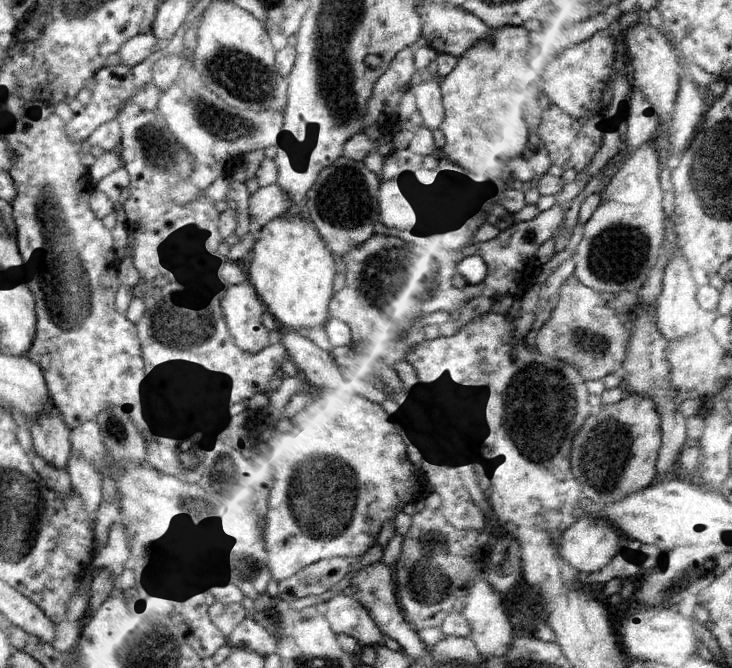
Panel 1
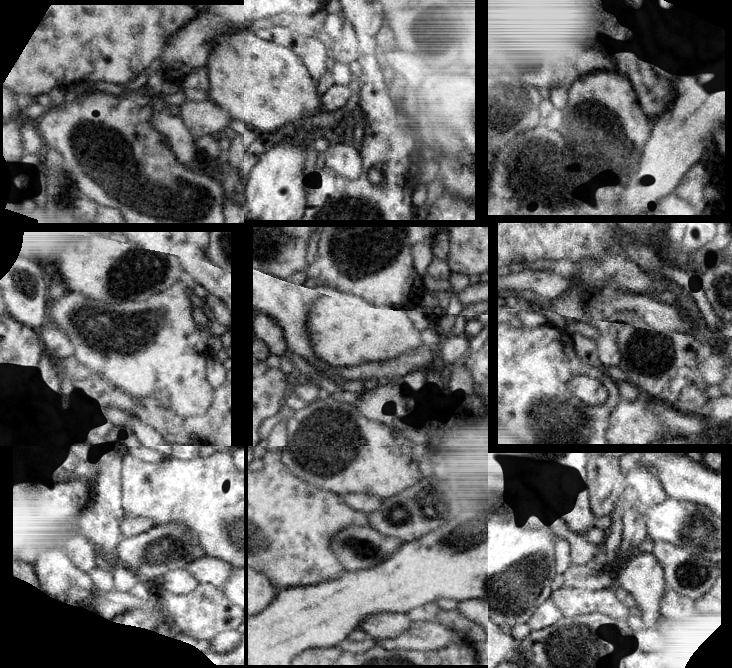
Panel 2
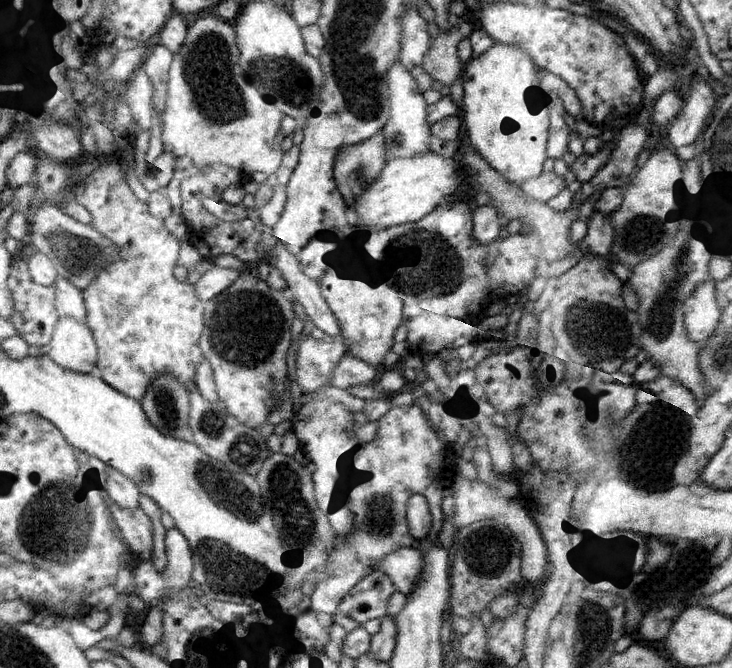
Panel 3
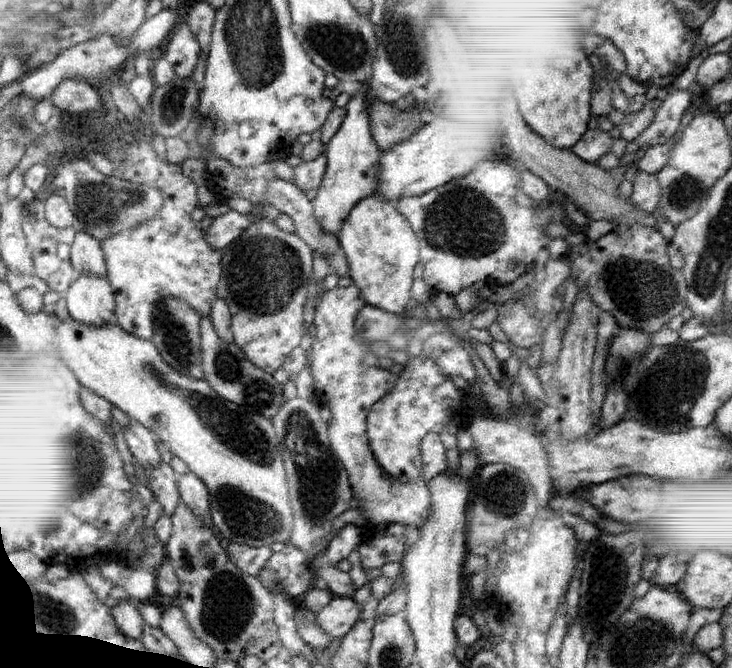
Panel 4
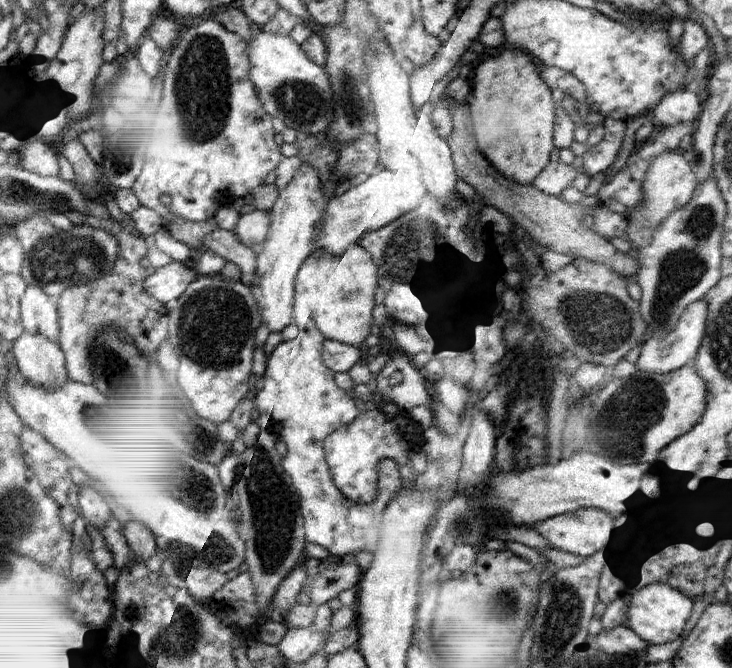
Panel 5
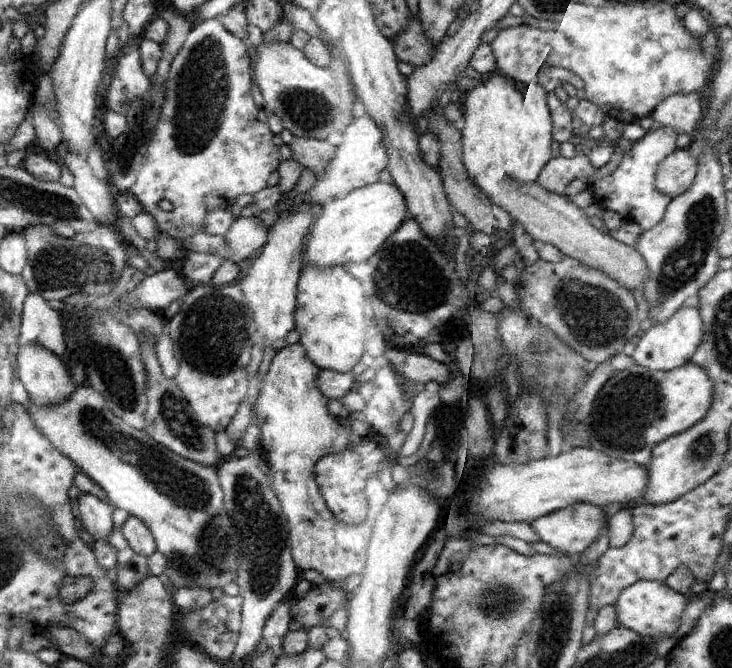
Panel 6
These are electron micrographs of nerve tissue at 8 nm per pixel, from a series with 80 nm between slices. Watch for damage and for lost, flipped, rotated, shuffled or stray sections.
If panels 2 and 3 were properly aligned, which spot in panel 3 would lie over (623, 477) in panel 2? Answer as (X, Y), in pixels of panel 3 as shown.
(386, 609)

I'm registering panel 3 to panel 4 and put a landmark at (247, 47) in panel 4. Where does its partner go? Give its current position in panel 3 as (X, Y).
(203, 87)

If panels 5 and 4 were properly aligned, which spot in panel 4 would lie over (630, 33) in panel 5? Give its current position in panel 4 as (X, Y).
(668, 0)

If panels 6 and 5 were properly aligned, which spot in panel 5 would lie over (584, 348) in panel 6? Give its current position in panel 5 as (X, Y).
(585, 352)

